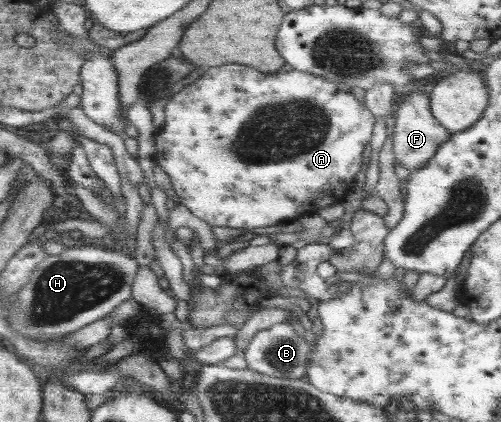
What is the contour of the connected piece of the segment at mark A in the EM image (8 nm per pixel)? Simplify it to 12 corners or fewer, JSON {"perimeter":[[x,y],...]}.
{"perimeter":[[209,67],[155,164],[212,226],[344,202],[375,116],[294,69]]}

